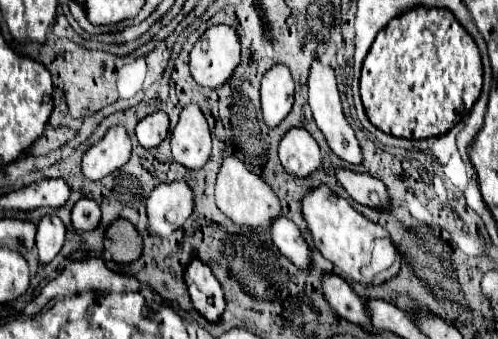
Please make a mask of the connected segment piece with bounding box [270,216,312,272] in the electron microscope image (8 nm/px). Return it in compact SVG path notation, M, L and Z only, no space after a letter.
M280 216L278 220L274 220L272 228L270 228L272 240L278 246L278 250L298 268L298 270L308 270L312 264L312 250L308 246L308 242L304 240L302 232L296 228L296 224L292 220L288 220L286 216Z

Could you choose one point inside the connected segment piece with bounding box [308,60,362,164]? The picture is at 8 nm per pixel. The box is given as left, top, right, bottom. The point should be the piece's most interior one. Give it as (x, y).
(324, 97)

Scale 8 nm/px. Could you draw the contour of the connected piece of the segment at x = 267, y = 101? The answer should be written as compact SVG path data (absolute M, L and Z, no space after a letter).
M284 64L272 66L260 82L262 120L268 128L276 128L292 110L294 80Z

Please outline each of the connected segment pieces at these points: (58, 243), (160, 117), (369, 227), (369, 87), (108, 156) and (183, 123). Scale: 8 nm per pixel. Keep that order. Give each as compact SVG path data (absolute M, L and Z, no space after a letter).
M44 216L38 224L36 234L36 248L40 262L48 264L54 260L54 256L60 252L66 238L66 226L58 216Z
M154 112L136 124L136 138L144 148L156 148L168 134L166 112Z
M320 186L320 188L312 190L310 196L306 196L306 200L302 202L302 212L304 212L308 228L314 236L316 248L322 252L322 256L326 260L330 260L334 266L338 266L346 276L354 278L356 282L384 284L386 280L394 278L400 272L400 262L396 262L386 272L376 274L372 280L362 274L362 270L370 266L370 252L372 252L374 240L378 240L378 238L388 238L390 240L390 234L380 224L374 224L374 222L366 220L360 212L356 212L350 206L350 202L346 198L334 194L330 188Z
M414 8L396 16L372 42L360 74L360 98L368 120L396 138L424 140L446 134L474 106L482 90L482 62L472 36L444 8Z
M114 126L82 158L82 170L90 180L102 180L124 166L130 158L132 142L124 126Z
M196 104L182 110L180 120L172 132L172 156L188 170L200 170L210 158L210 130L204 114Z

